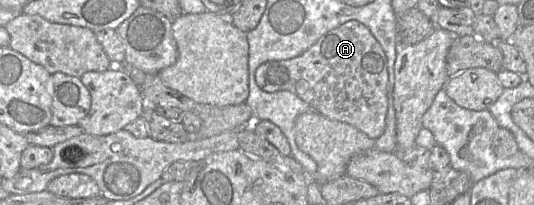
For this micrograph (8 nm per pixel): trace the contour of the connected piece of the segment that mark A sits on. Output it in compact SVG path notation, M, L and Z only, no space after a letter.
M356 20L328 31L295 58L261 64L256 70L255 80L263 91L290 91L321 115L352 125L374 140L385 130L387 59L370 30Z

